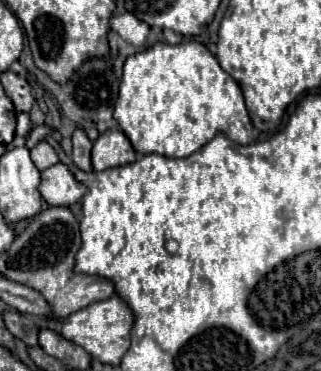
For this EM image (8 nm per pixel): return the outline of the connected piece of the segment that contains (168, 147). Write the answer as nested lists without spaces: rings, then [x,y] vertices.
[[[194,40],[176,46],[158,42],[130,56],[124,62],[114,118],[140,154],[186,158],[216,134],[224,134],[242,146],[254,142],[254,126],[240,86],[220,68],[216,58]]]

